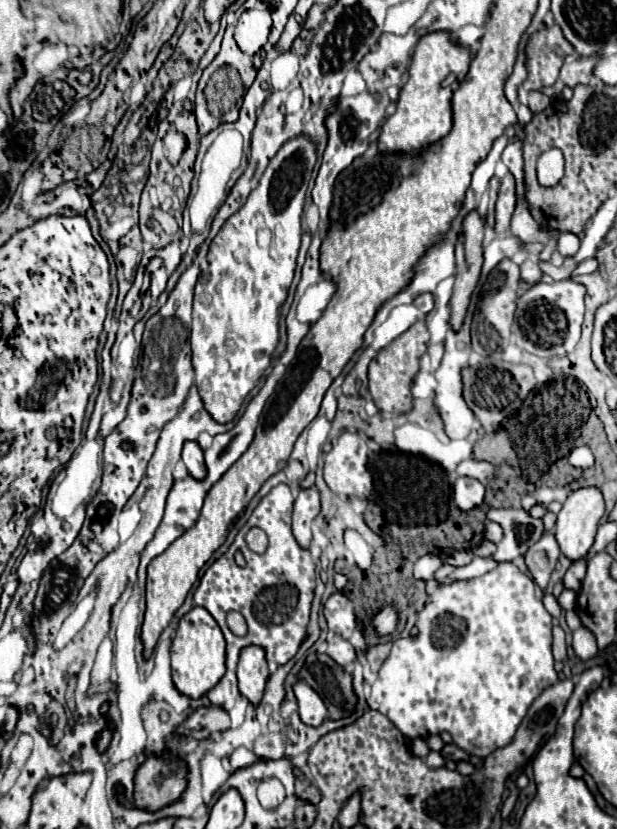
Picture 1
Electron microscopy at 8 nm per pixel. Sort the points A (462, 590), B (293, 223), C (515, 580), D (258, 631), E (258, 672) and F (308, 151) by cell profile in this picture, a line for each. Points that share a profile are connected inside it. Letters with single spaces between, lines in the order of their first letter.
A C
B F
D
E

